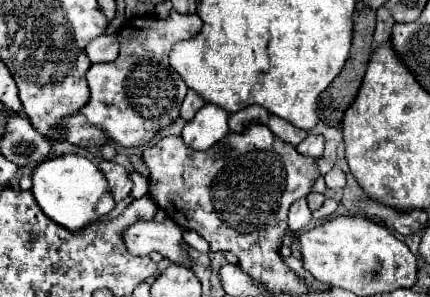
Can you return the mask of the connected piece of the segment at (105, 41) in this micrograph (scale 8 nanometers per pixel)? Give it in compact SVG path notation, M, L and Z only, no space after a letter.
M102 34L86 46L88 58L96 62L112 62L118 58L118 38L114 34Z

